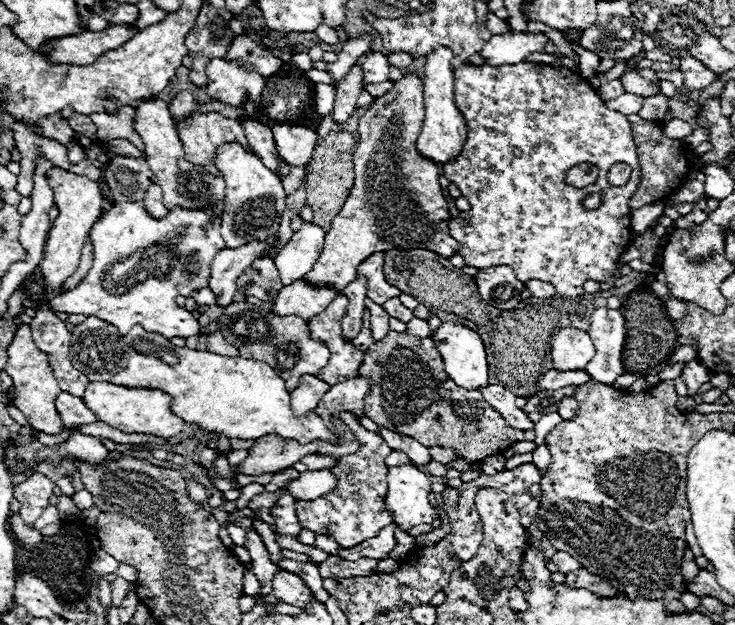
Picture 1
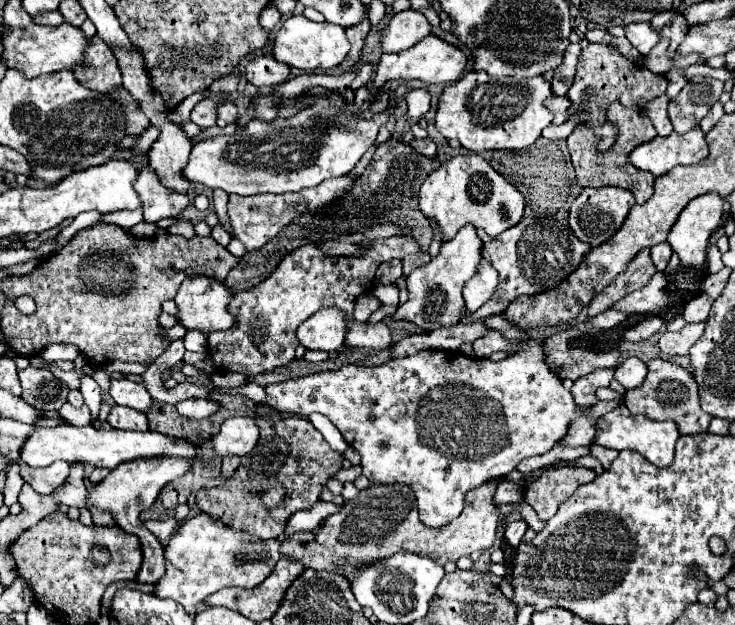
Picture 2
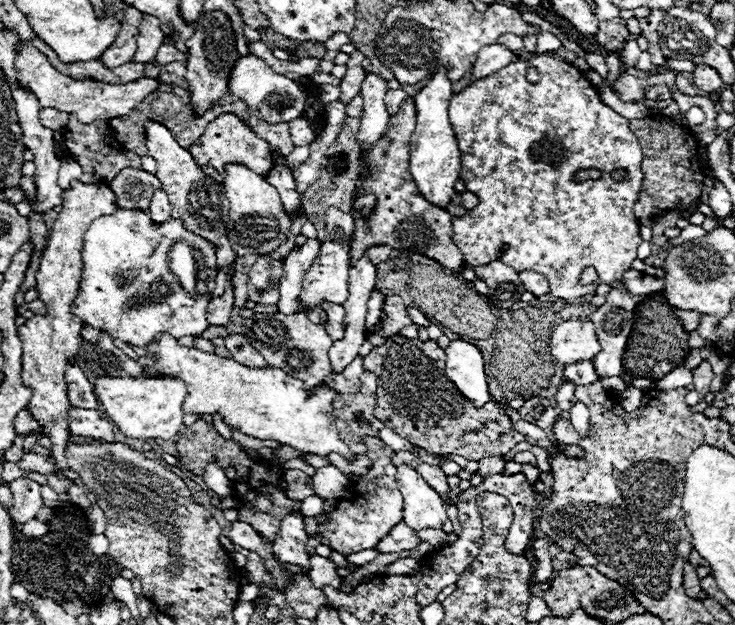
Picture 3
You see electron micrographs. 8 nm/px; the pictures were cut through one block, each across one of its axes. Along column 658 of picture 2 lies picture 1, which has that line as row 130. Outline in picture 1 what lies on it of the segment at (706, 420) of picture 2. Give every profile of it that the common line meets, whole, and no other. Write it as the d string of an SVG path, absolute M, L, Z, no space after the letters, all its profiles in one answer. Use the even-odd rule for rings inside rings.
M416 72L404 74L398 82L394 82L394 86L382 98L376 98L370 104L370 108L362 114L358 124L360 138L354 148L354 172L356 172L354 186L342 210L332 220L332 228L326 234L326 244L316 268L312 268L308 276L304 276L308 284L320 286L320 288L330 286L342 292L342 288L346 288L352 280L356 280L358 264L366 260L372 252L386 252L394 248L400 248L400 250L424 248L446 258L458 252L458 242L450 236L450 228L448 228L450 214L438 182L438 166L416 150L416 138L420 134L422 122L424 122L422 80L418 78Z

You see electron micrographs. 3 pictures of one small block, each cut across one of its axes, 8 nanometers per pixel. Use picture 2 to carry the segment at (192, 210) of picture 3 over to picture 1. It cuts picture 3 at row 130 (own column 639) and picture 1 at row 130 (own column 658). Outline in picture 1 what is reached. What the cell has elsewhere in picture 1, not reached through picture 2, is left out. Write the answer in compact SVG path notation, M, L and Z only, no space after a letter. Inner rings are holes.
M148 98L136 104L136 132L142 136L144 142L144 152L146 152L146 160L148 166L152 168L154 176L156 176L156 184L162 186L164 192L164 204L172 210L176 206L182 208L204 208L210 202L220 202L220 206L224 206L224 178L212 176L204 170L204 166L194 166L192 162L188 162L184 158L184 150L182 150L182 142L176 134L176 126L170 118L170 110L168 110L168 102L164 102L162 98Z

